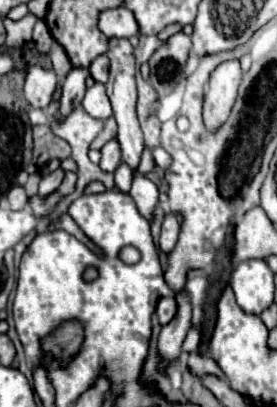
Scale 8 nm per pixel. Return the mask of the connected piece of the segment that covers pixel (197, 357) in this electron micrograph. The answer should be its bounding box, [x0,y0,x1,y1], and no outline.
[188,352,222,378]

